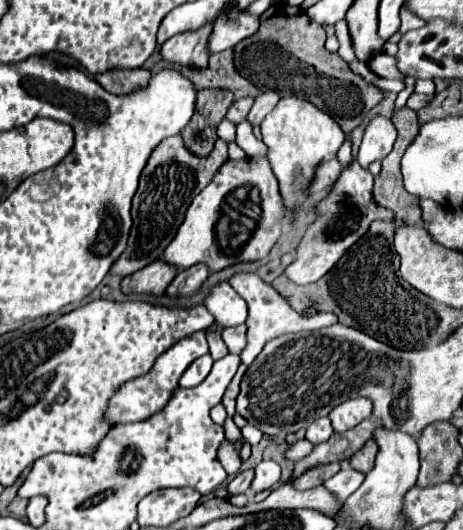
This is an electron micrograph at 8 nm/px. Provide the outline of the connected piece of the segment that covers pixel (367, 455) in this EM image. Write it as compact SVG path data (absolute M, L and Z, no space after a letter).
M367 441L363 445L363 449L359 449L351 459L349 459L349 465L361 473L367 473L369 469L373 469L375 465L375 455L377 455L377 445L375 441Z

